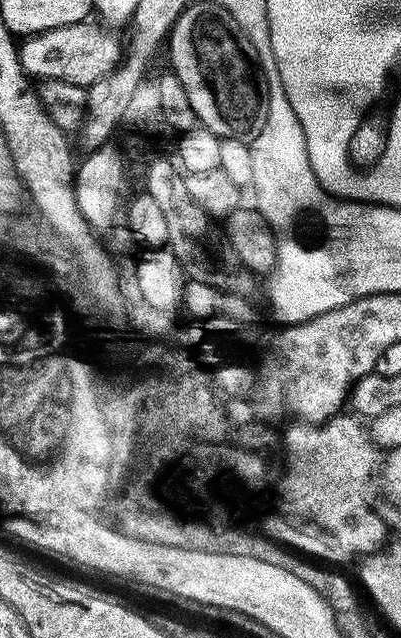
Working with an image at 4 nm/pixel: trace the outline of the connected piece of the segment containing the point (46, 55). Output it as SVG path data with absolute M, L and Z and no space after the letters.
M84 22L24 39L18 49L23 71L28 77L36 81L39 79L39 82L56 80L78 88L92 88L97 82L101 82L101 78L120 67L125 55L124 41L110 36L106 32L108 29L103 28L94 28L91 22Z

